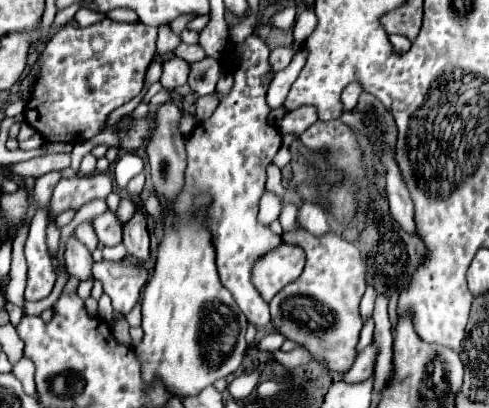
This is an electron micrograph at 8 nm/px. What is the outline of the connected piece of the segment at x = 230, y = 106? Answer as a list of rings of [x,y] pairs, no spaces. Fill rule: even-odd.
[[[251,34],[241,42],[239,58],[233,54],[235,48],[225,52],[227,54],[223,58],[233,74],[233,88],[227,94],[219,94],[219,106],[215,114],[209,120],[197,124],[191,138],[185,142],[189,164],[185,172],[185,188],[175,202],[175,216],[181,220],[185,214],[189,214],[193,210],[193,198],[197,196],[205,194],[211,198],[203,226],[207,226],[213,238],[219,280],[233,292],[233,298],[245,312],[247,320],[257,328],[263,328],[271,322],[267,302],[283,286],[301,276],[301,262],[305,262],[305,252],[299,246],[281,244],[283,240],[279,236],[257,222],[257,204],[265,190],[267,166],[281,148],[281,132],[269,120],[271,108],[265,102],[267,88],[273,80],[269,64],[271,48],[267,48],[267,44],[257,34]]]

